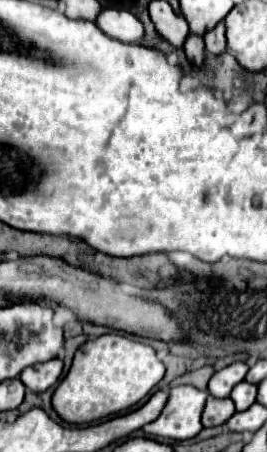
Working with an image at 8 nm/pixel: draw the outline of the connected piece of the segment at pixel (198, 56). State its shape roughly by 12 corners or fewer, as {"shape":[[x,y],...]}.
{"shape":[[189,34],[183,50],[195,64],[203,64],[203,36]]}

